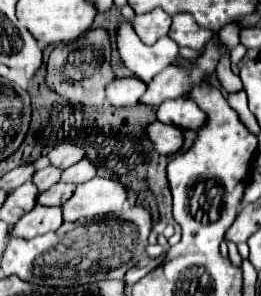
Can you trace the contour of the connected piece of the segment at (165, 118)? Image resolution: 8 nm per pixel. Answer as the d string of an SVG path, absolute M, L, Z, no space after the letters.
M189 98L165 100L157 108L157 120L165 124L173 124L181 130L197 130L205 122L205 114L197 108L197 104Z

